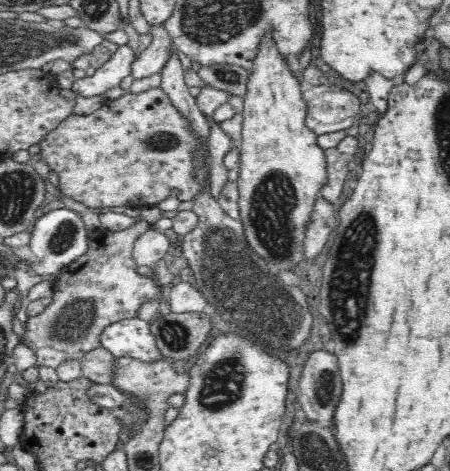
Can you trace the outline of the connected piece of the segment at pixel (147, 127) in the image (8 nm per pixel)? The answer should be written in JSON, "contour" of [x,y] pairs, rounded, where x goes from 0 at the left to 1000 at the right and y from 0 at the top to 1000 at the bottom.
{"contour":[[[360,187],[333,189],[313,197],[276,200],[253,212],[233,212],[229,223],[198,244],[178,244],[160,240],[149,253],[142,253],[122,274],[116,274],[87,304],[84,323],[93,340],[111,363],[127,369],[131,378],[129,401],[149,418],[160,420],[169,429],[187,433],[196,444],[229,439],[267,439],[280,435],[282,442],[318,442],[324,437],[344,437],[367,427],[367,423],[389,416],[400,429],[416,429],[429,420],[429,414],[451,397],[451,386],[442,386],[442,378],[429,369],[429,321],[433,321],[438,297],[424,285],[424,276],[416,272],[416,255],[402,246],[398,234],[380,221],[376,204]]]}

